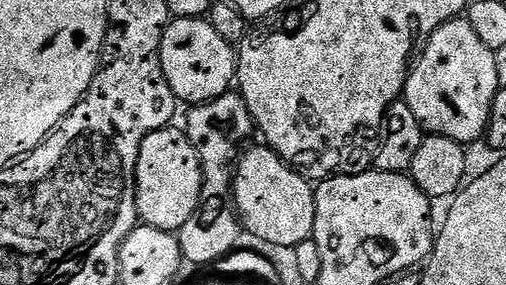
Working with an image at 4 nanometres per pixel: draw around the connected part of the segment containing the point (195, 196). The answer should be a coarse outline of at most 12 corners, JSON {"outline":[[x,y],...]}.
{"outline":[[185,128],[142,140],[139,222],[177,234],[200,203]]}

